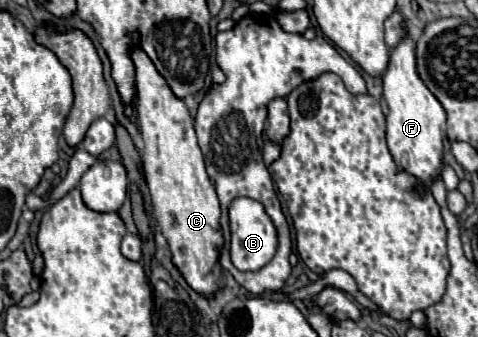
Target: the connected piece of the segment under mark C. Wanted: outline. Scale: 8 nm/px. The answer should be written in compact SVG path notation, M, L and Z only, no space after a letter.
M131 34L133 50L131 60L135 64L137 86L137 112L139 132L143 138L143 174L153 198L155 218L169 242L173 262L183 272L187 284L205 294L215 296L219 290L219 250L223 246L223 234L219 228L219 200L215 188L205 172L203 154L197 144L193 118L181 98L169 90L165 78L153 66L151 58L141 50L141 34Z

